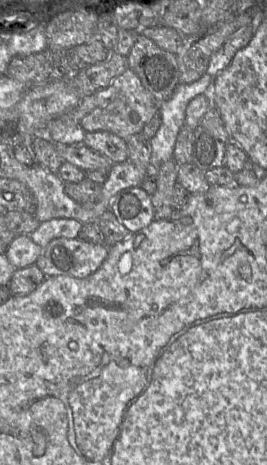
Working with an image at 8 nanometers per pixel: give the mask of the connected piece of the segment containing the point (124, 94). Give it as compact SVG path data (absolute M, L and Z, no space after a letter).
M129 68L117 76L110 85L94 94L95 107L80 121L86 132L103 130L126 140L132 135L141 133L146 123L158 112L158 103L144 88L138 76Z

